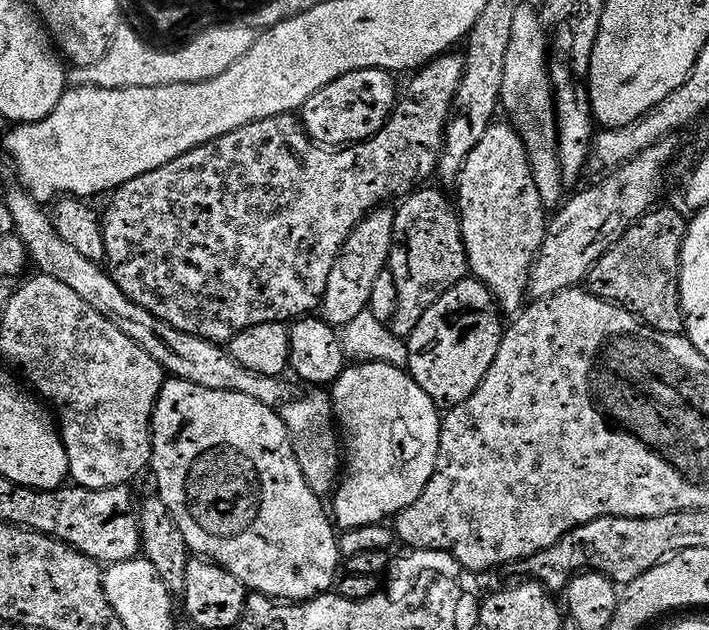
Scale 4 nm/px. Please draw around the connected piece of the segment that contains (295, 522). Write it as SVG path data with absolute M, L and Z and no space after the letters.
M175 378L165 379L156 408L152 412L150 472L156 475L157 490L155 491L172 515L173 522L180 528L183 538L188 543L189 553L200 558L207 558L214 564L222 565L230 574L234 574L234 578L242 581L245 588L253 593L261 592L262 595L269 596L269 598L264 597L269 601L276 600L272 602L303 602L333 591L338 580L338 573L342 568L338 532L330 519L330 512L325 501L316 496L314 490L310 490L310 486L306 486L306 478L302 478L302 466L298 466L298 458L294 454L294 446L288 428L284 424L283 415L277 409L263 405L262 402L247 397L246 394L227 392L226 390L210 390L204 386L195 385L194 382Z

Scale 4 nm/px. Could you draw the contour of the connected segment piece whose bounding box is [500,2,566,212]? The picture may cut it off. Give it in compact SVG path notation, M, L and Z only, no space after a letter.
M519 3L514 12L510 41L506 48L505 69L500 91L501 109L506 110L516 133L526 146L527 161L534 177L534 186L545 211L555 211L563 201L566 185L561 174L561 160L558 158L556 107L552 96L551 71L546 62L548 35L543 17L534 7Z

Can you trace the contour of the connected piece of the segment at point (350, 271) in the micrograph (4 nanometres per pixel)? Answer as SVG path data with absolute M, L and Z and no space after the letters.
M381 206L372 211L350 234L339 258L334 262L334 270L330 270L330 282L326 282L322 316L329 324L343 326L354 322L358 314L368 311L370 294L374 294L374 282L378 282L378 274L388 267L395 217L396 213L391 207Z

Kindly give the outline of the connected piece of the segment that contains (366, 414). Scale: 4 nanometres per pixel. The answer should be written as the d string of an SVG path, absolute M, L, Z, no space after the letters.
M356 362L351 366L345 367L342 375L337 378L335 384L331 385L330 395L332 398L332 414L338 425L338 431L342 437L343 464L342 475L337 483L334 495L330 500L330 512L334 517L335 523L341 529L353 529L366 527L371 524L384 524L399 516L402 510L406 510L426 490L430 478L436 472L436 463L438 462L438 450L440 449L440 425L442 423L442 412L437 404L418 386L418 382L404 368L395 368L389 364L373 364L371 362Z

